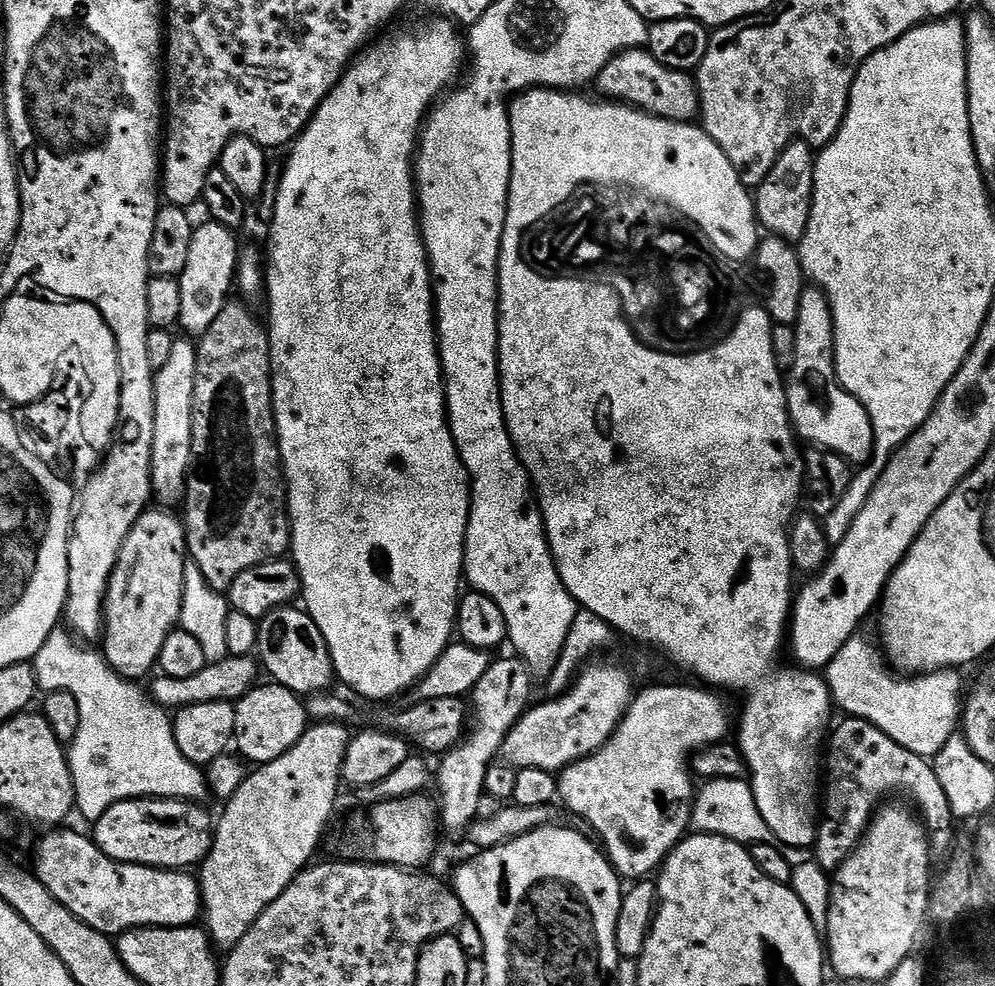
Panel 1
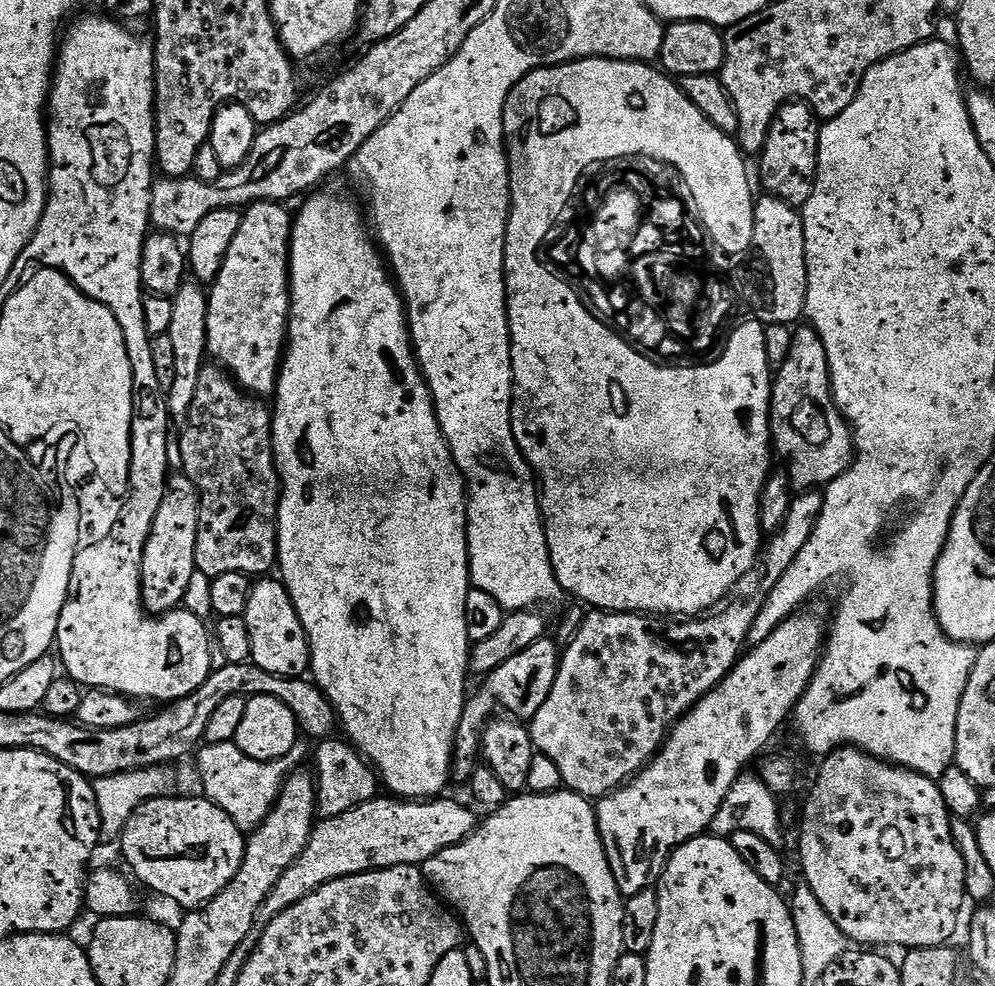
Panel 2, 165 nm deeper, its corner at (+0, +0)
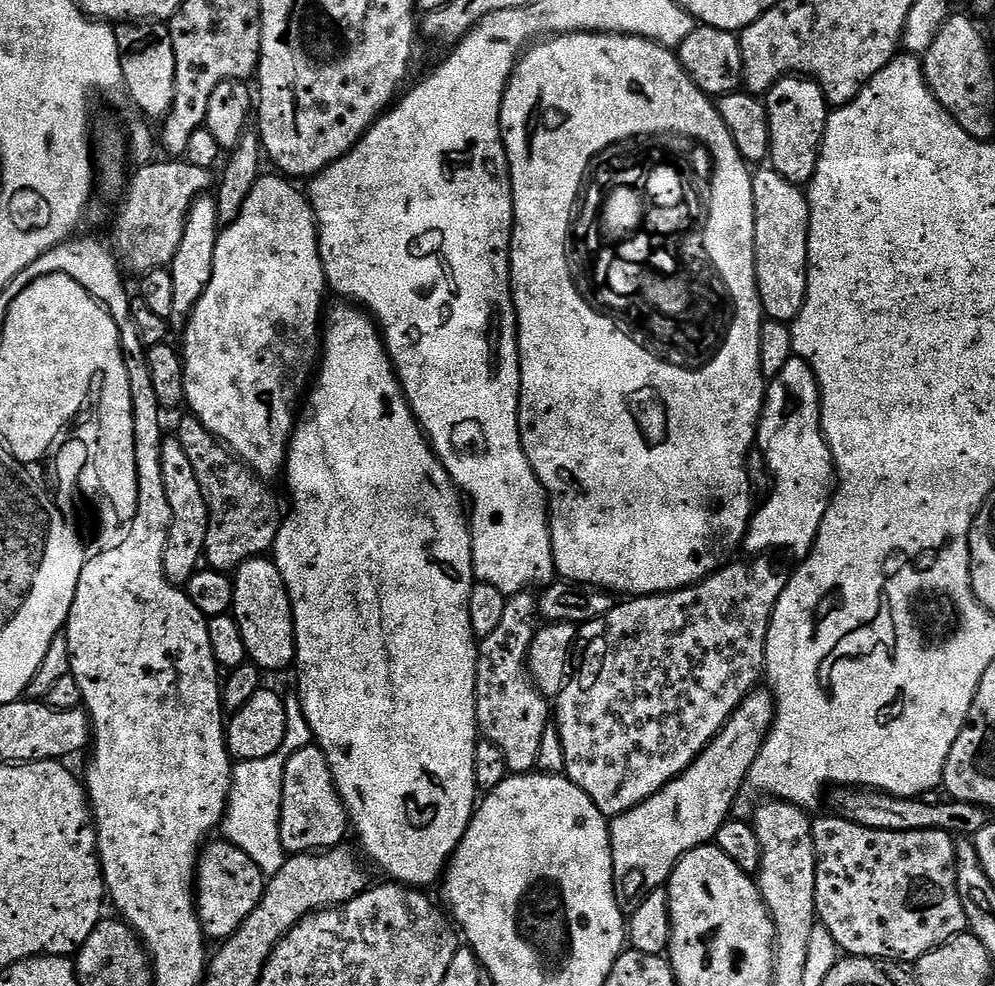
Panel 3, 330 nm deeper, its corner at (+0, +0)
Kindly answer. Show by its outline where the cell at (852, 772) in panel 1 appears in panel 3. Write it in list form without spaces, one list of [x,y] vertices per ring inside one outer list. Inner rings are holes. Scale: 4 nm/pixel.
[[[828,814],[829,816],[815,817],[812,820],[812,837],[814,838],[814,850],[816,851],[816,915],[819,923],[824,925],[826,930],[833,935],[834,942],[837,943],[839,951],[847,954],[848,956],[865,956],[871,960],[891,960],[893,962],[915,962],[921,956],[926,955],[928,952],[933,952],[937,946],[946,943],[947,940],[952,940],[954,937],[961,935],[967,929],[968,922],[966,914],[963,913],[961,899],[958,896],[958,886],[956,885],[956,843],[953,837],[949,836],[946,832],[939,832],[938,830],[914,830],[913,832],[891,832],[890,830],[874,830],[866,826],[858,826],[849,820],[843,820],[841,816],[835,814]]]

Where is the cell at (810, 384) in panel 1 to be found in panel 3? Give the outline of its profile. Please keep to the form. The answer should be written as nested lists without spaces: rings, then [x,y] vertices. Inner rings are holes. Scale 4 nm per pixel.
[[[793,358],[786,362],[786,366],[782,366],[782,374],[778,374],[767,385],[764,409],[760,412],[760,427],[756,429],[756,444],[760,455],[768,463],[769,473],[774,474],[774,483],[767,493],[769,496],[765,498],[764,505],[761,508],[759,505],[748,521],[743,551],[752,552],[748,554],[768,554],[771,548],[781,548],[784,552],[793,552],[796,558],[803,558],[814,546],[816,535],[822,526],[822,518],[828,509],[828,501],[834,491],[832,452],[820,425],[820,383],[806,361]]]

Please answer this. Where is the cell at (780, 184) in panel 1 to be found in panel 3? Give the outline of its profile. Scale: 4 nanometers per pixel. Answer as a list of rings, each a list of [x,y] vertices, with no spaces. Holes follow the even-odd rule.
[[[784,76],[766,93],[768,121],[770,122],[770,168],[786,182],[807,186],[814,178],[824,131],[828,125],[830,105],[824,91],[806,76]]]

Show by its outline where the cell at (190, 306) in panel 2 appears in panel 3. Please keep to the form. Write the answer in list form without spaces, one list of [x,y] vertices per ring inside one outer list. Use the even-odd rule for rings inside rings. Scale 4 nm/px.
[[[215,195],[200,196],[190,206],[186,230],[182,230],[182,243],[179,244],[178,254],[174,254],[170,265],[170,271],[174,278],[174,310],[170,317],[173,329],[183,329],[192,316],[194,306],[198,306],[206,286],[210,286],[210,278],[214,274],[214,250],[218,246],[221,231],[222,225],[218,218]]]

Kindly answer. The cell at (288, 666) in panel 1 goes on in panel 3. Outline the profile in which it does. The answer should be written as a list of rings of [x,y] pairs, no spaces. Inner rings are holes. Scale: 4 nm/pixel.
[[[275,559],[247,560],[235,569],[232,589],[234,598],[231,615],[236,617],[238,630],[242,630],[242,642],[246,642],[248,660],[265,673],[291,669],[296,663],[298,637],[294,634],[290,594],[282,582]]]

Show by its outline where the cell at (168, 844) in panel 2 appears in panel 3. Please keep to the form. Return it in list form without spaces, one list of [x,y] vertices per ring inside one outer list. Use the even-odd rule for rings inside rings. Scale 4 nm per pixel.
[[[223,838],[216,839],[205,843],[201,851],[194,891],[196,912],[200,915],[205,937],[209,941],[223,942],[237,932],[250,914],[254,914],[254,906],[258,906],[264,893],[266,877],[238,846]]]

